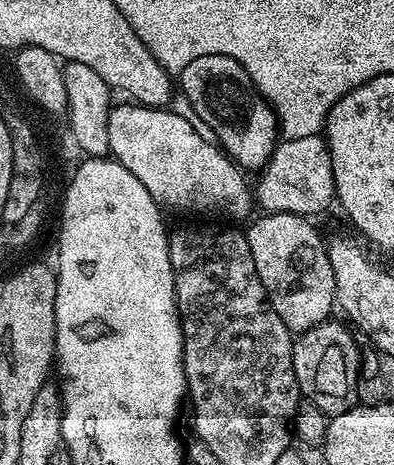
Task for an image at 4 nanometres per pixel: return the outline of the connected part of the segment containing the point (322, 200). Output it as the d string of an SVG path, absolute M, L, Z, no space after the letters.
M321 134L278 141L269 161L261 167L256 178L255 202L265 212L314 216L334 205L337 197L329 143Z

